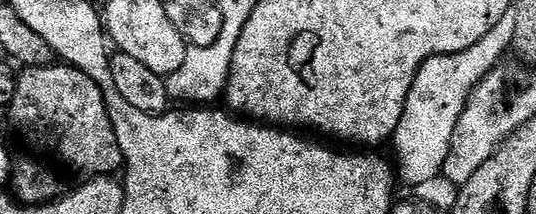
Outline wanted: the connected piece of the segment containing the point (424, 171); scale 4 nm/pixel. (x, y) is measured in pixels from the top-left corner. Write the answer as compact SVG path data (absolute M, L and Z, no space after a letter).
M513 20L498 22L473 48L461 53L431 57L415 75L406 110L393 139L398 156L395 170L402 185L404 183L408 188L414 188L442 175L457 122L464 114L472 92L499 64L514 34Z

